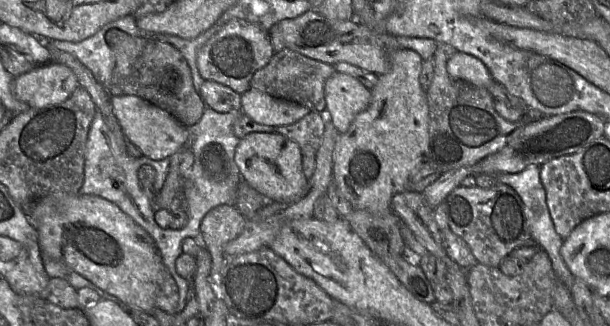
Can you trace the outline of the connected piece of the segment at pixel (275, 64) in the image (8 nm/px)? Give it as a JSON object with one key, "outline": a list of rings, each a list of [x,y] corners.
{"outline":[[[284,48],[275,52],[269,63],[255,72],[250,87],[273,97],[301,104],[310,111],[322,113],[326,109],[324,86],[335,72],[333,65],[310,59],[298,52]]]}

